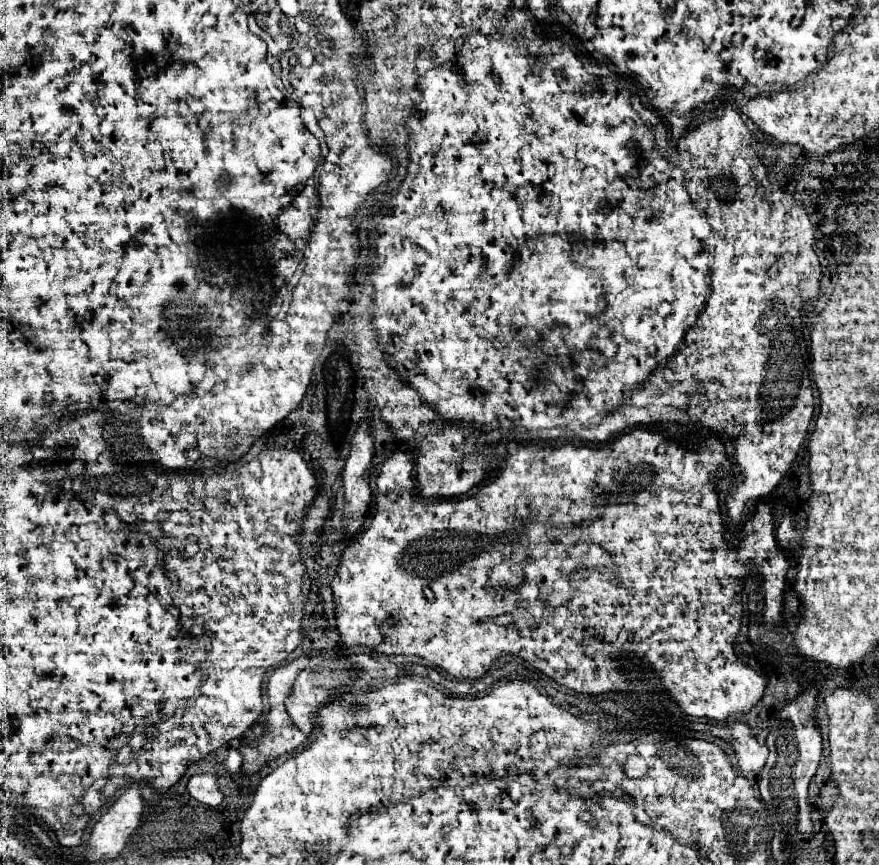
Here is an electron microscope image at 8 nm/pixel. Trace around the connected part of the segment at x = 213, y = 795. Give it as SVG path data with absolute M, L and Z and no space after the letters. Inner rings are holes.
M197 773L197 775L191 775L187 789L189 789L191 797L195 797L199 803L217 807L223 801L223 795L217 787L217 779L219 779L217 773Z

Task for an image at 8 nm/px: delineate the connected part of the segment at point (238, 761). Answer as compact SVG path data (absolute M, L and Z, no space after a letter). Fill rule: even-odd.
M231 749L227 759L225 759L225 771L229 773L239 773L241 771L241 765L243 765L243 757L241 757L241 751L239 749Z

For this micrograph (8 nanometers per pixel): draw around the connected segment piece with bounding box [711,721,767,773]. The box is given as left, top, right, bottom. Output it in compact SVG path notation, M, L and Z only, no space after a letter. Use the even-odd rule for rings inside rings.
M717 723L717 727L711 727L713 735L729 741L737 753L737 767L745 773L751 771L759 771L763 769L765 761L767 761L767 749L763 745L759 745L753 737L751 737L751 729L745 723Z

